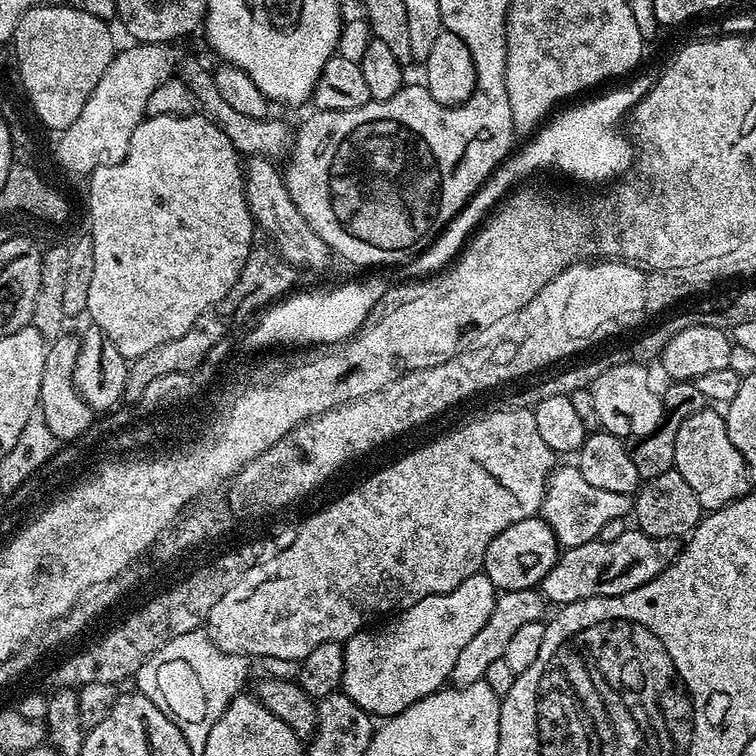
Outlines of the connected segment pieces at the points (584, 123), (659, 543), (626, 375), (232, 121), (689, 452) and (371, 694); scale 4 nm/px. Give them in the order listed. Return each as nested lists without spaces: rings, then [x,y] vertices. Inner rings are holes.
[[[646,68],[637,73],[638,76],[633,75],[627,81],[628,86],[596,96],[568,108],[560,114],[555,113],[542,127],[537,129],[537,132],[529,139],[533,139],[532,141],[526,143],[520,150],[518,148],[492,172],[479,191],[458,211],[455,219],[447,225],[432,244],[399,267],[399,279],[404,282],[422,280],[447,267],[460,254],[469,238],[489,215],[492,210],[490,208],[492,206],[494,208],[499,200],[509,193],[510,186],[526,176],[551,167],[566,176],[573,176],[580,182],[600,184],[606,181],[609,183],[626,173],[635,159],[635,147],[631,139],[618,130],[618,126],[622,118],[625,119],[631,113],[632,107],[657,82],[659,71]]]
[[[639,530],[623,532],[614,542],[602,542],[599,538],[582,546],[563,549],[556,565],[538,585],[549,605],[563,606],[582,602],[591,596],[617,596],[630,590],[638,590],[646,582],[658,578],[666,566],[675,562],[682,547],[679,539],[654,538]]]
[[[633,363],[611,366],[591,384],[594,414],[598,414],[603,431],[621,438],[639,438],[648,436],[660,425],[664,417],[664,402],[658,388],[656,392],[652,385],[648,370],[645,365]]]
[[[190,62],[185,66],[184,72],[182,68],[182,78],[190,86],[190,90],[194,92],[199,109],[209,119],[215,121],[237,152],[246,156],[259,155],[267,156],[271,160],[278,160],[278,157],[285,157],[291,151],[292,143],[295,140],[293,127],[289,127],[280,120],[272,120],[273,118],[260,120],[239,114],[238,110],[232,109],[222,98],[218,91],[215,75],[210,70],[208,72],[198,63]]]
[[[712,406],[690,414],[686,422],[678,426],[678,438],[674,442],[674,470],[686,478],[690,490],[698,494],[698,502],[704,510],[725,508],[750,488],[748,468],[742,454],[738,454],[734,442],[730,442],[723,415]]]
[[[478,571],[454,590],[422,598],[422,602],[403,609],[381,628],[373,627],[371,630],[355,632],[349,640],[343,641],[343,692],[354,698],[354,702],[358,702],[358,706],[362,706],[362,710],[366,710],[369,716],[387,718],[396,716],[402,710],[414,706],[414,702],[441,691],[449,683],[454,662],[458,662],[458,654],[462,654],[466,642],[470,642],[470,638],[474,638],[474,634],[478,634],[482,626],[486,626],[486,618],[490,618],[494,610],[497,595],[498,589],[492,585],[490,578],[483,571]]]

